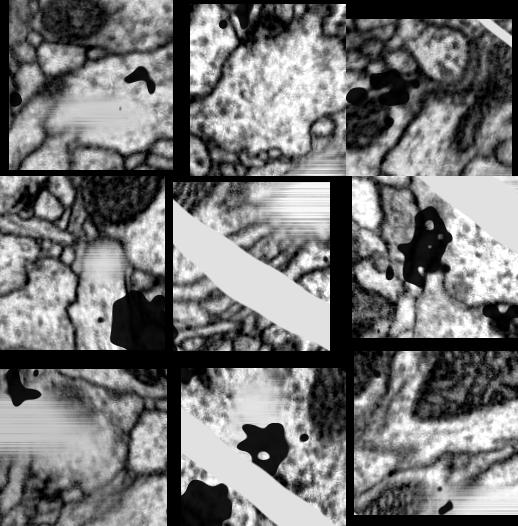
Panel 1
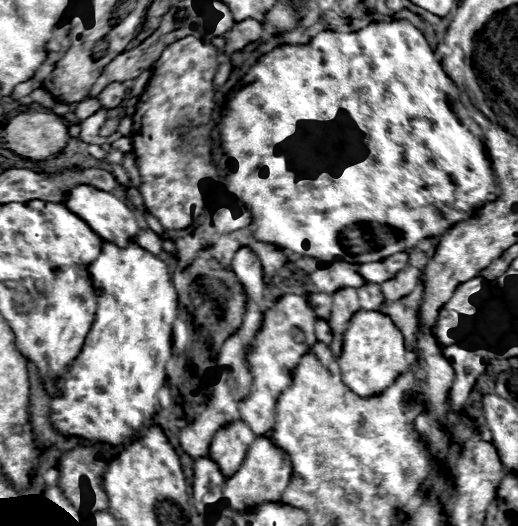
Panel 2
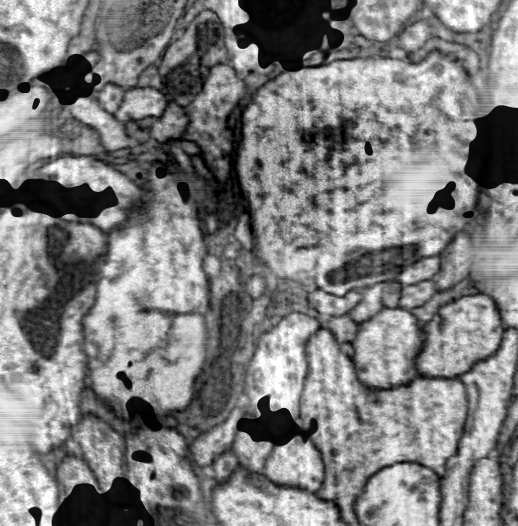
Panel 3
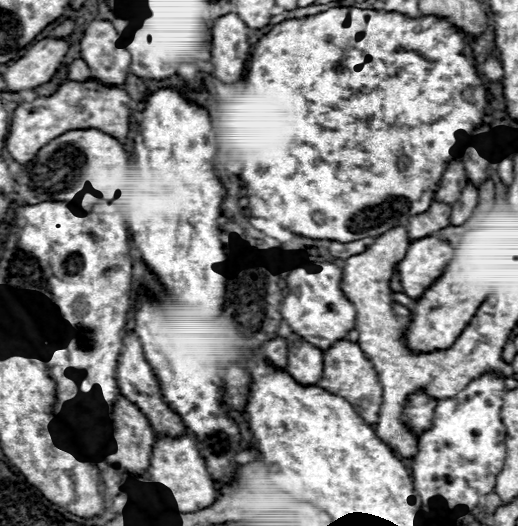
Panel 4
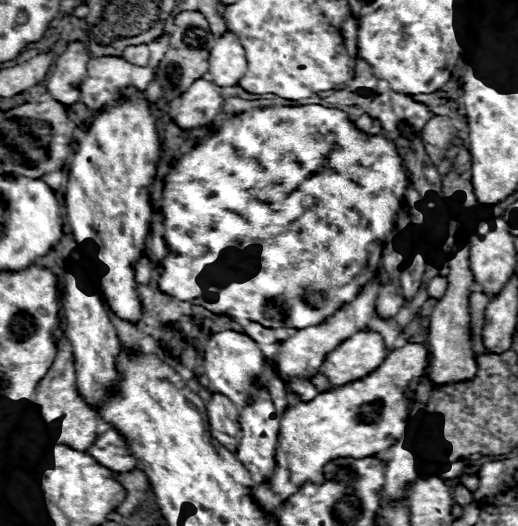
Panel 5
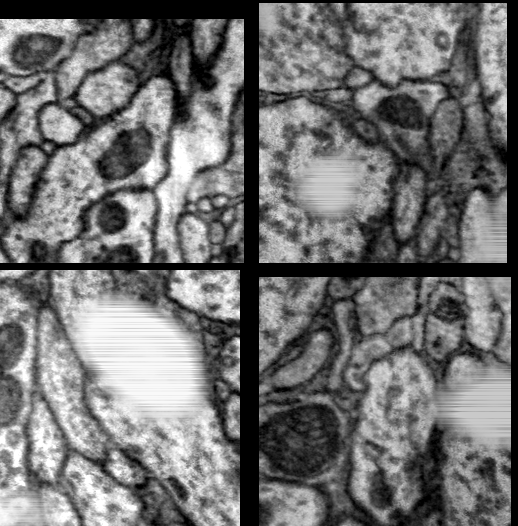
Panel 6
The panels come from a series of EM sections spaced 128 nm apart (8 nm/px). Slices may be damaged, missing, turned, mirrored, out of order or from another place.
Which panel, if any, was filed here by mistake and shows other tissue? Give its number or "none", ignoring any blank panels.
1

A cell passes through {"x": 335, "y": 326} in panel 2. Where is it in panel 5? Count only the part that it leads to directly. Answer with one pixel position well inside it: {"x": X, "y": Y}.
{"x": 389, "y": 298}

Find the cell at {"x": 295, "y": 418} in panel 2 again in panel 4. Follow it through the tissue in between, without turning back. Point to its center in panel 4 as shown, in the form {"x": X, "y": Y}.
{"x": 381, "y": 324}

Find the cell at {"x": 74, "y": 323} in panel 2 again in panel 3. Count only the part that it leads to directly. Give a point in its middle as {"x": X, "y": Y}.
{"x": 34, "y": 280}

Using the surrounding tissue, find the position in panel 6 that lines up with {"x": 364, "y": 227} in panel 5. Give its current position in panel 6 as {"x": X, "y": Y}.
{"x": 372, "y": 222}

